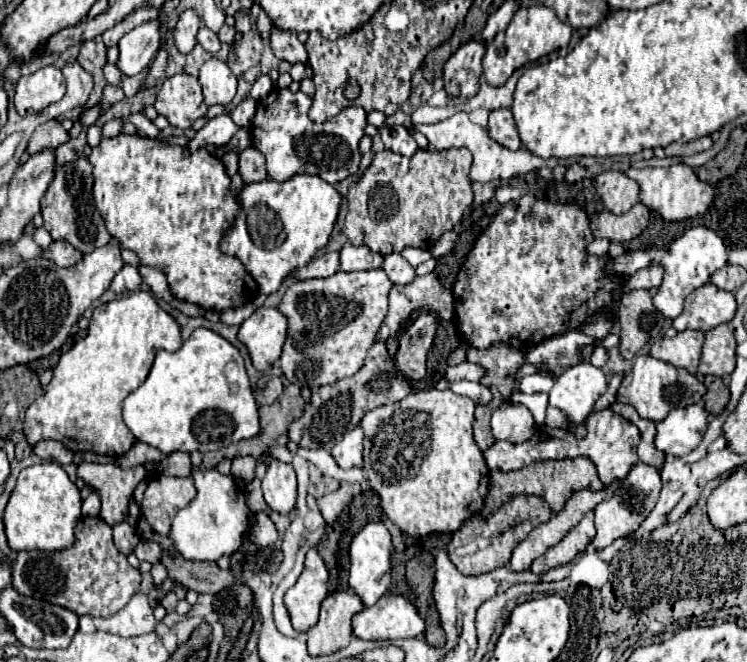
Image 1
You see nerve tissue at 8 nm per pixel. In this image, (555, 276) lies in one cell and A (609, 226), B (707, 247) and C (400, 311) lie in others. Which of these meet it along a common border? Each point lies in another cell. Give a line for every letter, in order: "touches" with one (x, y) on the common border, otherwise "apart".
A: touches (590, 229)
B: touches (605, 264)
C: touches (454, 304)

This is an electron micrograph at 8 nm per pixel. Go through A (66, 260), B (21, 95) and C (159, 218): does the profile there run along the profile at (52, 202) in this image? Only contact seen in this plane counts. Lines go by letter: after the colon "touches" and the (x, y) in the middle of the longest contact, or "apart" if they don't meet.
A: touches (70, 245)
B: apart
C: touches (94, 202)

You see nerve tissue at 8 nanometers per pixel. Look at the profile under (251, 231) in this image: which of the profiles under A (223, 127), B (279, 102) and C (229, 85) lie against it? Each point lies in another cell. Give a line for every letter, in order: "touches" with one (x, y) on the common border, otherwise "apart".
A: apart
B: touches (302, 173)
C: apart

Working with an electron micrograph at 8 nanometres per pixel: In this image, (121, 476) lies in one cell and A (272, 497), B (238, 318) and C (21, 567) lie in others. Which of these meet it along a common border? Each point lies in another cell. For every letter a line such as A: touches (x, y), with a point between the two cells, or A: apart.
A: apart
B: apart
C: touches (105, 521)

